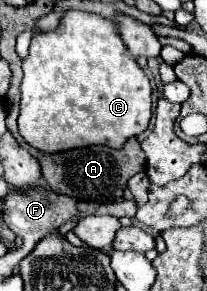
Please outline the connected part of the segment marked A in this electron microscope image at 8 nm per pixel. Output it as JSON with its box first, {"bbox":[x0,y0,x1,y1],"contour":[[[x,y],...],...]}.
{"bbox":[32,137,146,203],"contour":[[[136,137],[128,139],[128,143],[122,149],[86,147],[56,155],[44,155],[44,153],[32,153],[32,155],[40,161],[42,177],[52,191],[70,195],[78,201],[92,201],[92,203],[110,203],[122,199],[128,179],[144,171],[144,163],[146,163],[146,155]]]}

